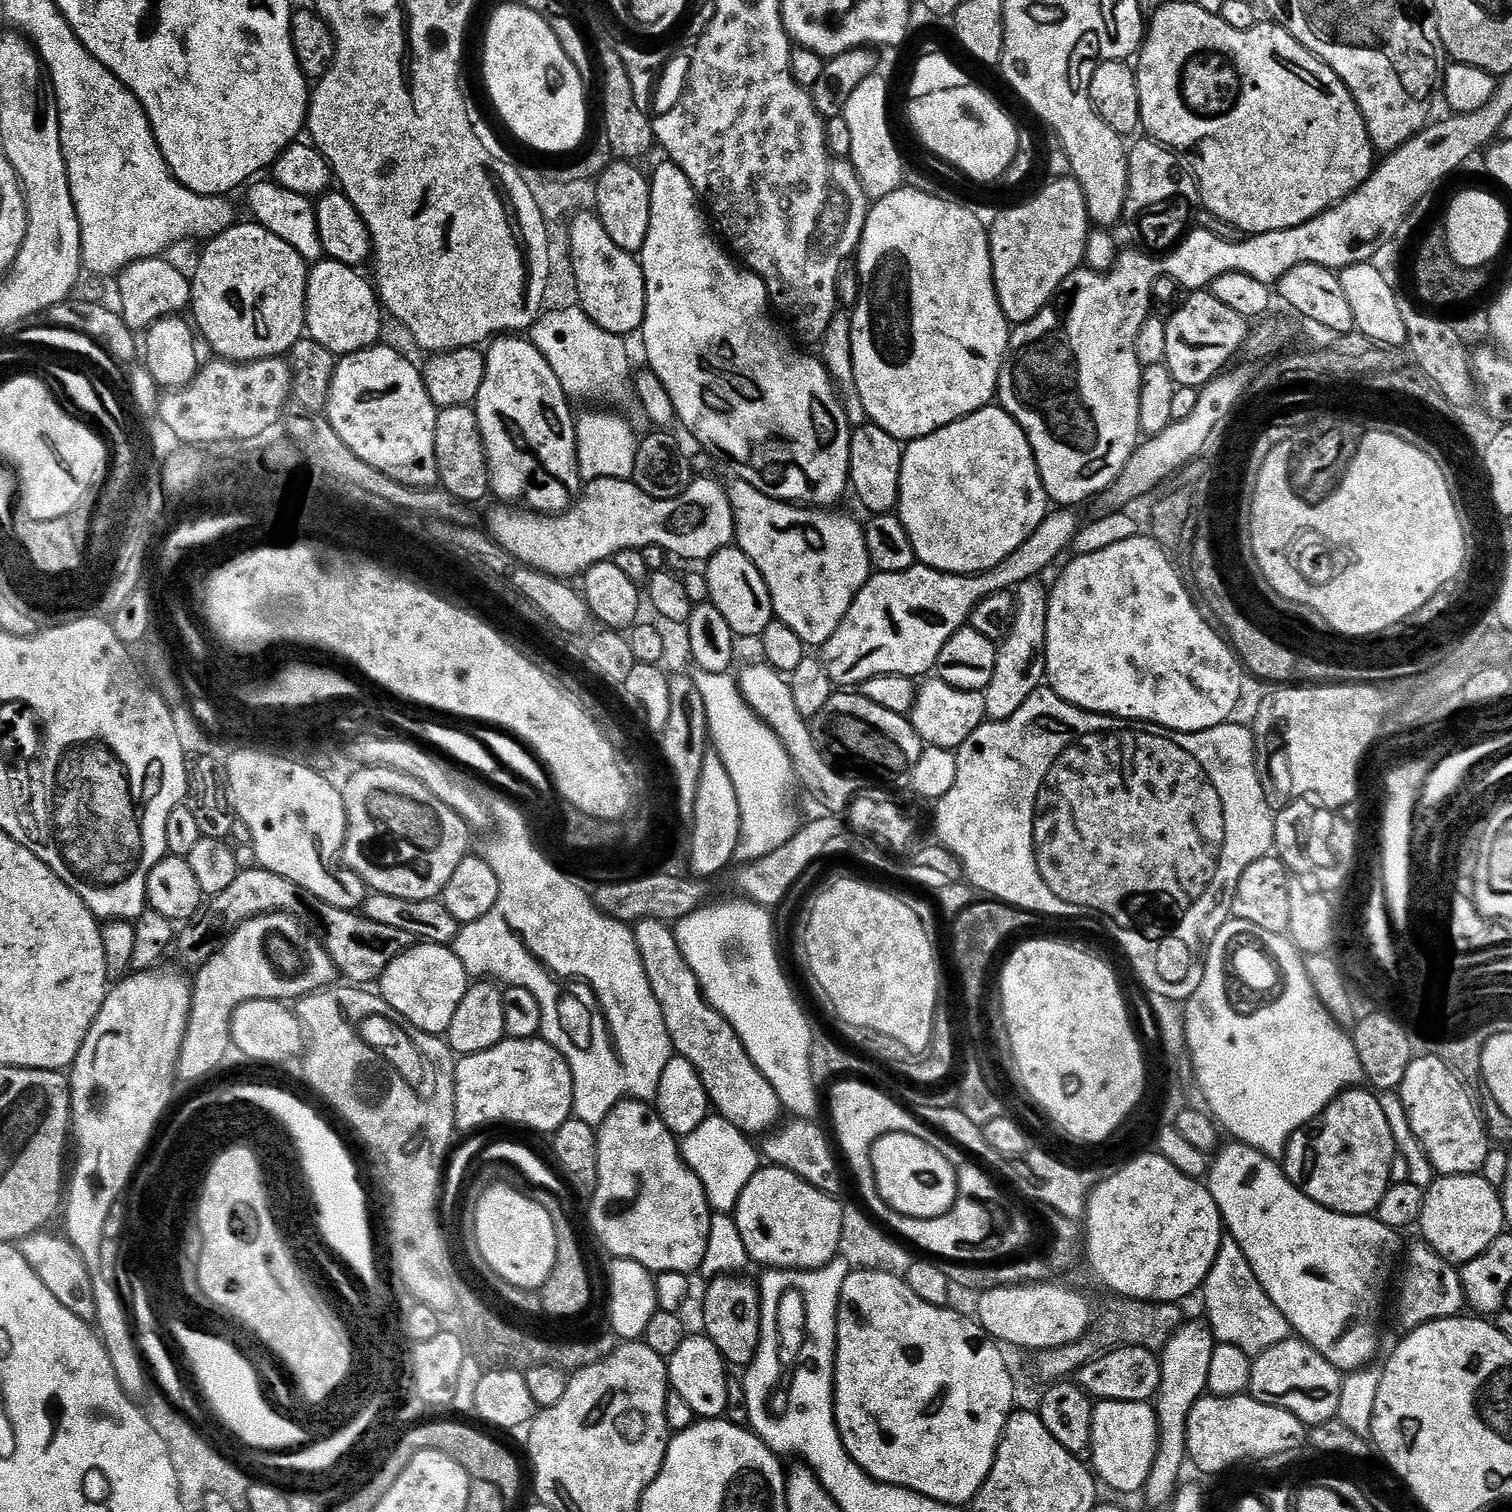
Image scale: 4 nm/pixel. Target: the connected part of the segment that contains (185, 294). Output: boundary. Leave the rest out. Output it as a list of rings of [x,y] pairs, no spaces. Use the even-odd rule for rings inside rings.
[[[168,258],[141,260],[131,268],[123,268],[120,280],[120,306],[118,312],[129,328],[147,330],[164,317],[175,317],[183,313],[192,302],[192,282],[183,276]]]

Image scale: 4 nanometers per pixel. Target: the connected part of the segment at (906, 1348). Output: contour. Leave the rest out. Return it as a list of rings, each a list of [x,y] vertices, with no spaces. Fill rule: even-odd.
[[[874,1269],[852,1270],[842,1286],[840,1308],[837,1310],[836,1428],[840,1431],[840,1441],[844,1443],[844,1449],[848,1451],[853,1462],[864,1469],[867,1476],[879,1480],[882,1484],[905,1488],[943,1504],[971,1505],[994,1466],[996,1451],[1000,1439],[1004,1436],[1004,1427],[1014,1411],[1012,1403],[1016,1400],[1016,1384],[1012,1381],[1012,1372],[1000,1351],[1001,1345],[993,1340],[973,1317],[958,1314],[949,1307],[939,1308],[930,1306],[930,1302],[922,1302],[922,1298],[918,1298],[918,1294],[910,1290],[903,1276]]]

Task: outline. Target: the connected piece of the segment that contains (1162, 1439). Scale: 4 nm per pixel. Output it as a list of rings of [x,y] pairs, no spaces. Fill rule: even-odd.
[[[1185,1322],[1180,1325],[1179,1328],[1176,1329],[1175,1334],[1167,1340],[1162,1346],[1162,1351],[1159,1353],[1160,1358],[1160,1389],[1156,1391],[1154,1397],[1154,1407],[1156,1410],[1156,1421],[1158,1422],[1158,1430],[1160,1433],[1158,1434],[1158,1454],[1154,1458],[1154,1466],[1150,1470],[1150,1478],[1145,1482],[1144,1487],[1142,1489],[1142,1497],[1144,1496],[1144,1500],[1149,1504],[1152,1508],[1164,1508],[1167,1509],[1169,1505],[1171,1505],[1172,1500],[1176,1497],[1176,1493],[1180,1487],[1180,1479],[1182,1477],[1182,1473],[1185,1471],[1184,1468],[1184,1460],[1189,1459],[1188,1455],[1188,1419],[1190,1418],[1190,1414],[1192,1413],[1192,1407],[1195,1406],[1197,1402],[1208,1392],[1208,1379],[1210,1378],[1210,1358],[1214,1358],[1214,1350],[1216,1349],[1217,1341],[1214,1339],[1212,1334],[1212,1329],[1209,1327],[1207,1323],[1201,1322],[1201,1324],[1191,1324],[1191,1322]]]

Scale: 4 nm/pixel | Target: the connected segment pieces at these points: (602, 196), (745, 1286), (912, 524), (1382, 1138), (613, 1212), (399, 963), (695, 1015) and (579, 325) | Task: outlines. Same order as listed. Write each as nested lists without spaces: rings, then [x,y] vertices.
[[[612,162],[605,167],[595,181],[596,205],[595,213],[600,217],[602,226],[606,226],[606,234],[614,238],[614,242],[622,250],[638,254],[646,242],[646,234],[650,234],[650,194],[652,185],[649,177],[639,172],[632,162]]]
[[[740,1274],[718,1276],[705,1290],[706,1326],[703,1335],[718,1346],[725,1361],[732,1366],[751,1363],[759,1348],[760,1331],[764,1328],[760,1289],[743,1278]]]
[[[989,406],[978,410],[934,434],[907,441],[903,450],[898,515],[906,534],[910,534],[910,542],[914,542],[917,561],[925,568],[955,576],[989,572],[998,562],[1010,558],[1048,516],[1048,492],[1030,442],[1022,426],[1004,408]]]
[[[1353,1086],[1340,1093],[1311,1124],[1303,1127],[1300,1131],[1295,1132],[1288,1140],[1288,1149],[1284,1151],[1282,1157],[1282,1167],[1284,1173],[1288,1175],[1288,1179],[1292,1183],[1297,1184],[1306,1195],[1314,1202],[1318,1202],[1322,1206],[1326,1206],[1330,1210],[1334,1210],[1338,1214],[1346,1214],[1347,1216],[1370,1216],[1373,1215],[1378,1206],[1378,1202],[1382,1202],[1382,1194],[1386,1194],[1389,1184],[1391,1184],[1390,1168],[1394,1158],[1398,1155],[1396,1150],[1396,1143],[1394,1142],[1394,1134],[1390,1134],[1390,1122],[1386,1122],[1386,1114],[1380,1105],[1380,1096],[1375,1091],[1367,1090],[1360,1086]]]
[[[624,1100],[618,1106],[614,1106],[614,1110],[610,1110],[610,1114],[598,1126],[596,1145],[598,1146],[598,1182],[596,1183],[596,1193],[590,1198],[589,1204],[592,1205],[588,1208],[588,1220],[592,1223],[593,1234],[600,1239],[600,1244],[609,1252],[609,1257],[633,1260],[653,1274],[661,1272],[695,1273],[701,1267],[706,1255],[714,1209],[708,1202],[708,1195],[698,1174],[694,1174],[694,1170],[690,1170],[690,1166],[685,1162],[677,1137],[673,1136],[672,1132],[664,1125],[660,1115],[656,1113],[655,1107],[642,1100]]]
[[[423,942],[390,962],[378,981],[379,995],[387,1004],[394,1006],[405,1025],[413,1024],[411,1027],[415,1031],[439,1037],[443,1037],[450,1022],[454,1022],[454,1010],[458,1010],[458,1002],[462,1002],[469,987],[468,971],[451,947]]]
[[[663,920],[639,921],[634,931],[644,973],[650,978],[658,1006],[662,1006],[662,1018],[666,1018],[673,1053],[698,1070],[711,1107],[746,1133],[764,1134],[775,1129],[782,1120],[782,1105],[774,1086],[766,1082],[750,1054],[746,1054],[734,1026],[705,1000],[694,970],[678,950],[675,931]]]
[[[579,305],[568,310],[541,313],[529,329],[528,338],[536,346],[562,383],[563,392],[571,401],[596,400],[608,406],[631,399],[633,369],[625,339],[602,330]]]

